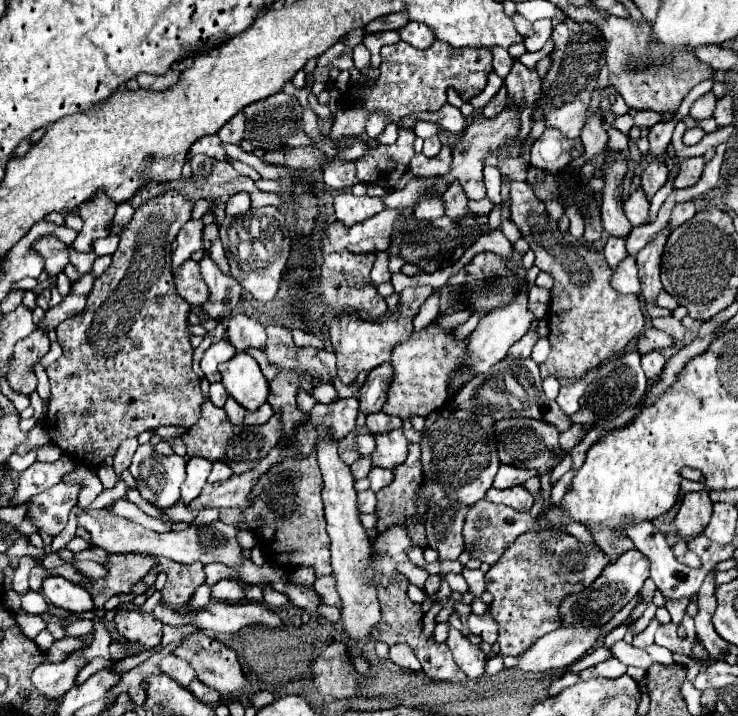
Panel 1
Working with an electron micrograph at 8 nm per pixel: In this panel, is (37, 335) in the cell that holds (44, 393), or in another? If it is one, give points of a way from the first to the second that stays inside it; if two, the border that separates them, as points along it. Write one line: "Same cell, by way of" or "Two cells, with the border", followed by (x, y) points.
Two cells, with the border (36, 391), (38, 378), (34, 372), (34, 367), (36, 366), (36, 364), (40, 363)

